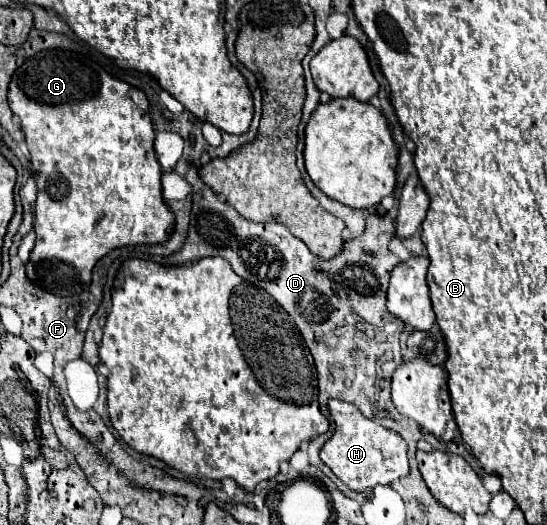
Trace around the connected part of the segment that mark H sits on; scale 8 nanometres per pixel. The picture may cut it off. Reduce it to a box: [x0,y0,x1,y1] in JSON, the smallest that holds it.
[320,399,408,491]

